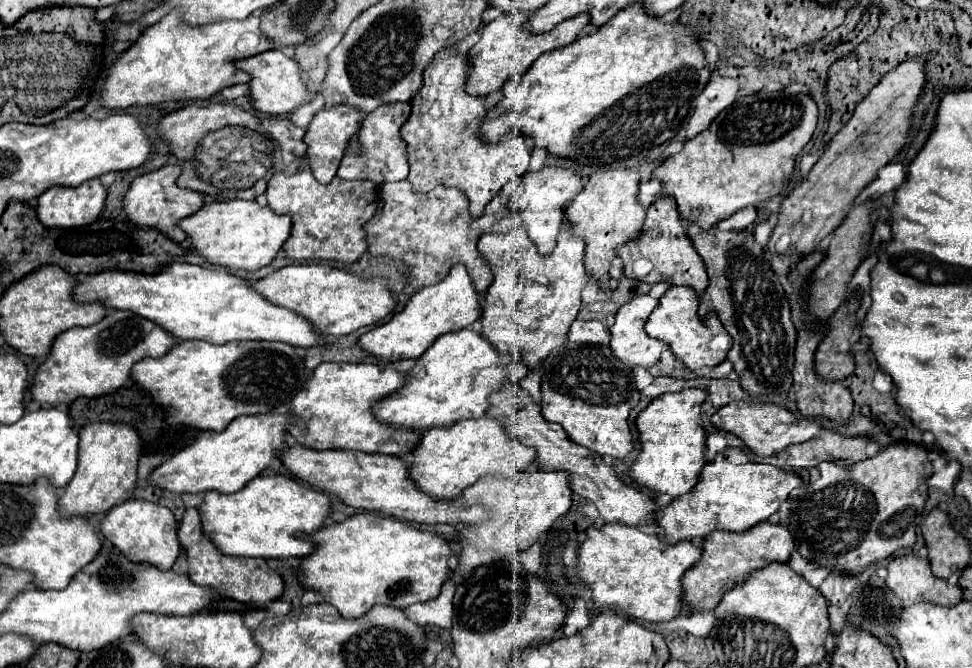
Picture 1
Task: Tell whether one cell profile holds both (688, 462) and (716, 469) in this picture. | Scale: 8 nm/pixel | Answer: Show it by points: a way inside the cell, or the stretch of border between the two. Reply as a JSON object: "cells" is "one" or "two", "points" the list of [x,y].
{"cells":"two","points":[[673,499],[692,492],[694,485],[698,483],[700,471],[702,471],[704,465],[707,465],[707,462]]}

